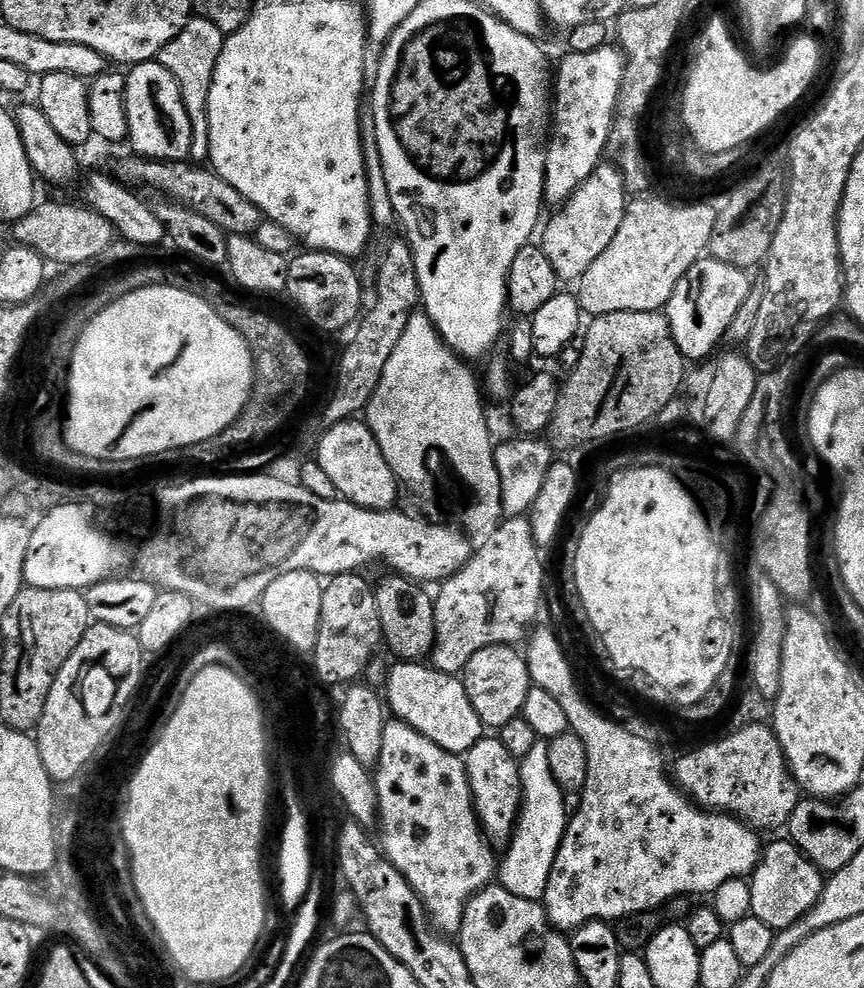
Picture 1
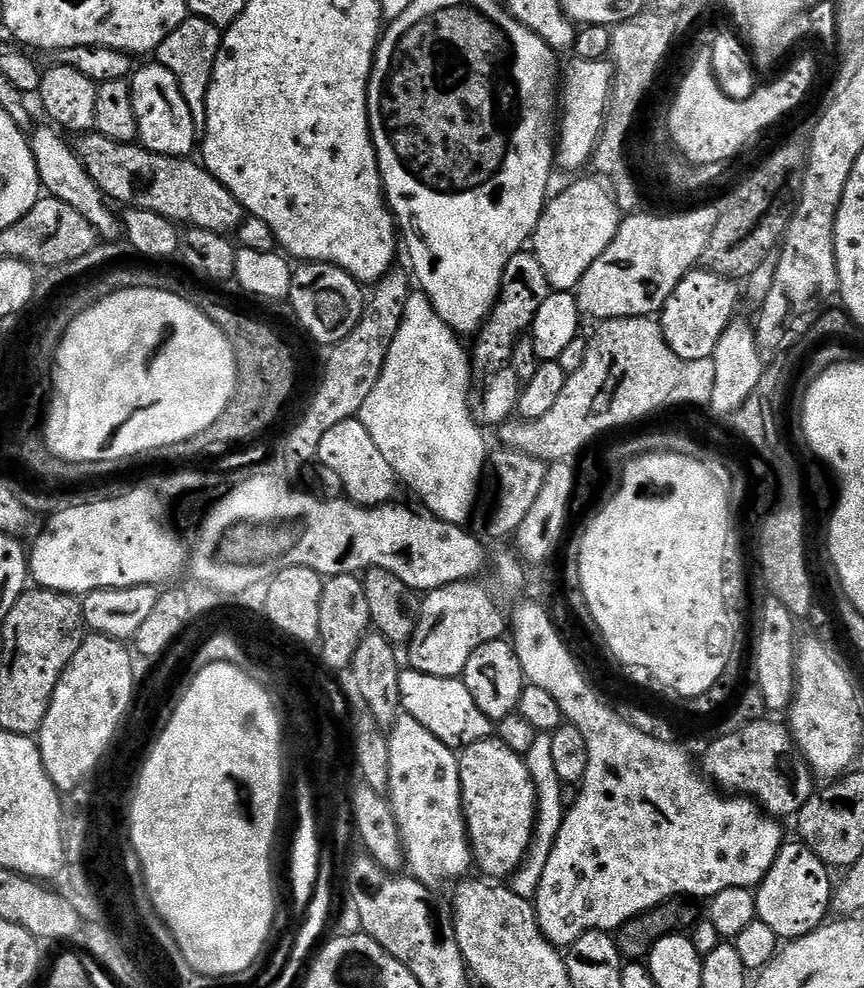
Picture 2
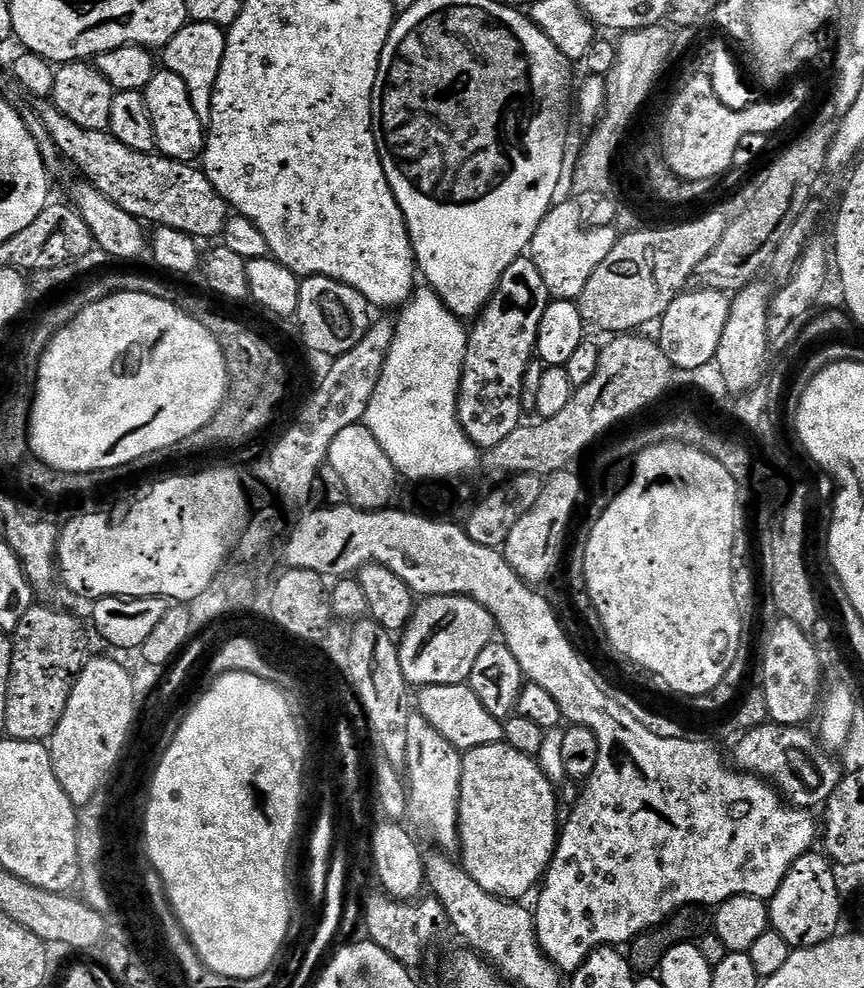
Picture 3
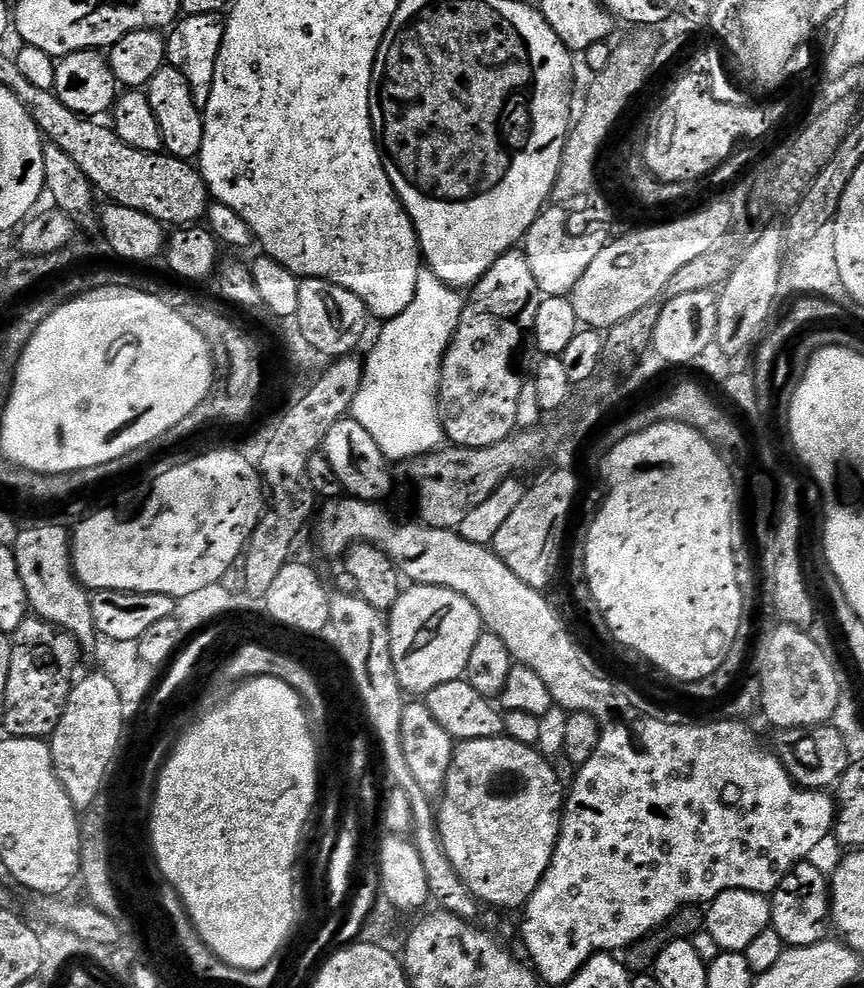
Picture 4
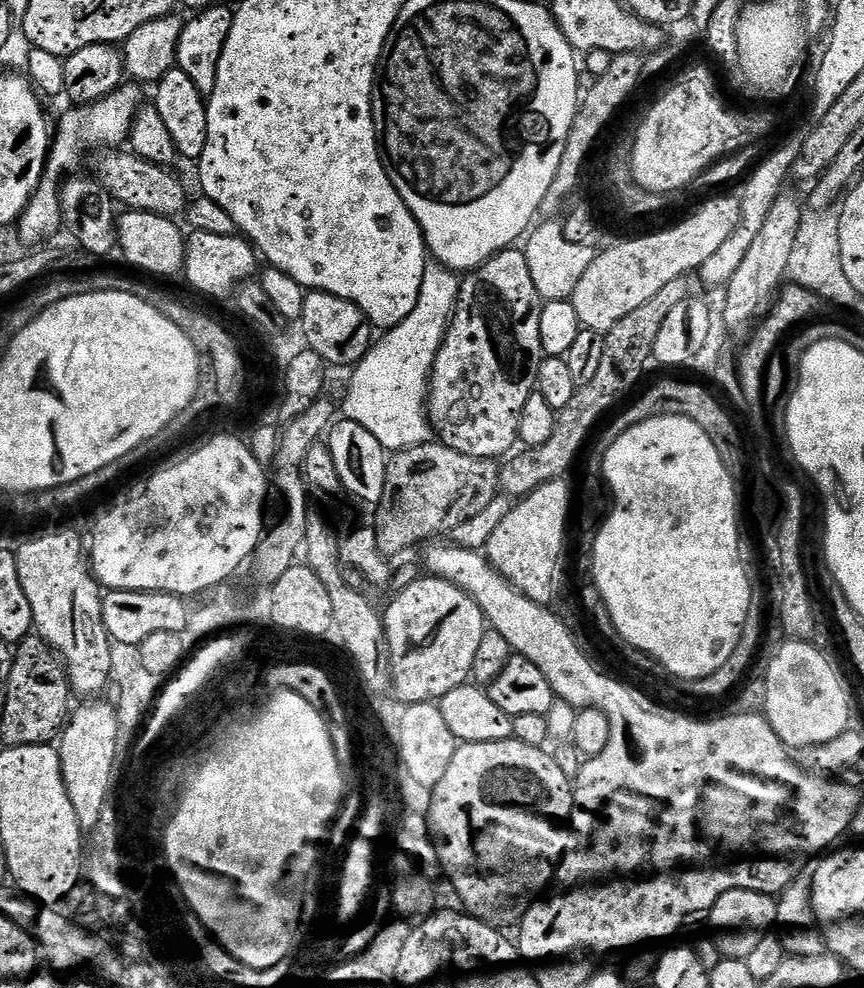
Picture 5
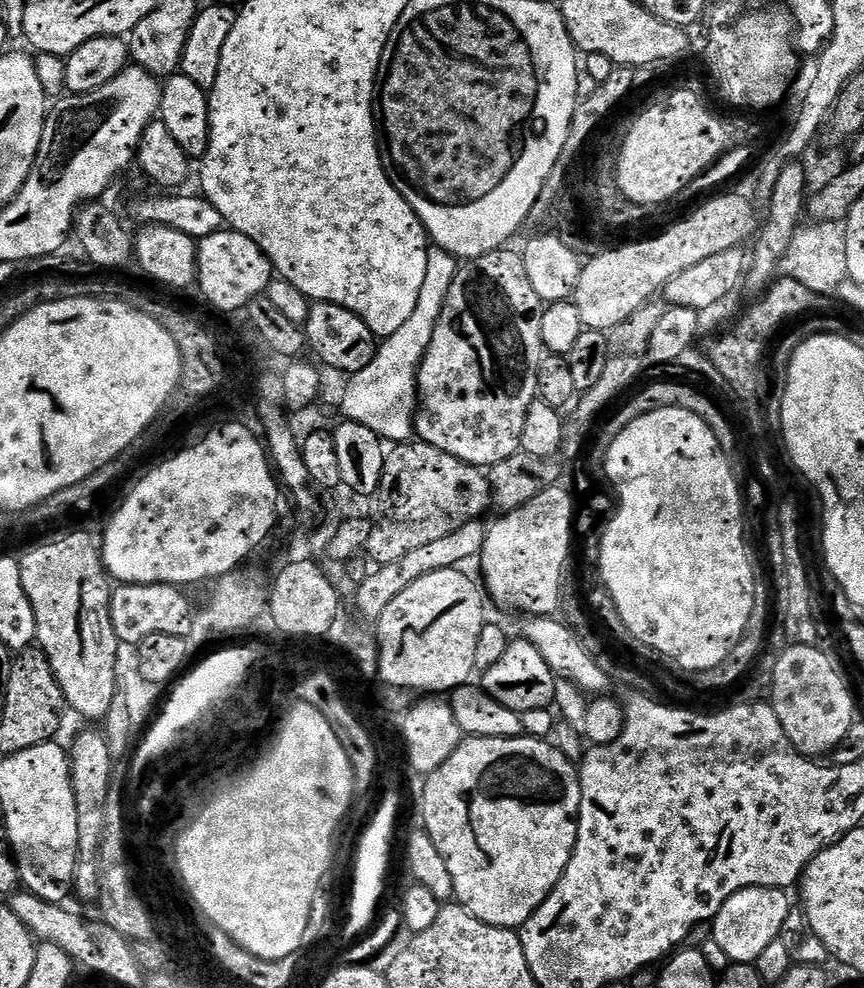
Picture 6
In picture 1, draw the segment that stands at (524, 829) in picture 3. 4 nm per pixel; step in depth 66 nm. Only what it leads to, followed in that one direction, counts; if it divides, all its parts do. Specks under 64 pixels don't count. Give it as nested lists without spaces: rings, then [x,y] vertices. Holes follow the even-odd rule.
[[[485,738],[466,753],[468,781],[471,782],[472,795],[476,798],[476,815],[487,839],[511,841],[520,818],[522,789],[520,787],[520,765],[517,757],[511,756],[499,738]]]

